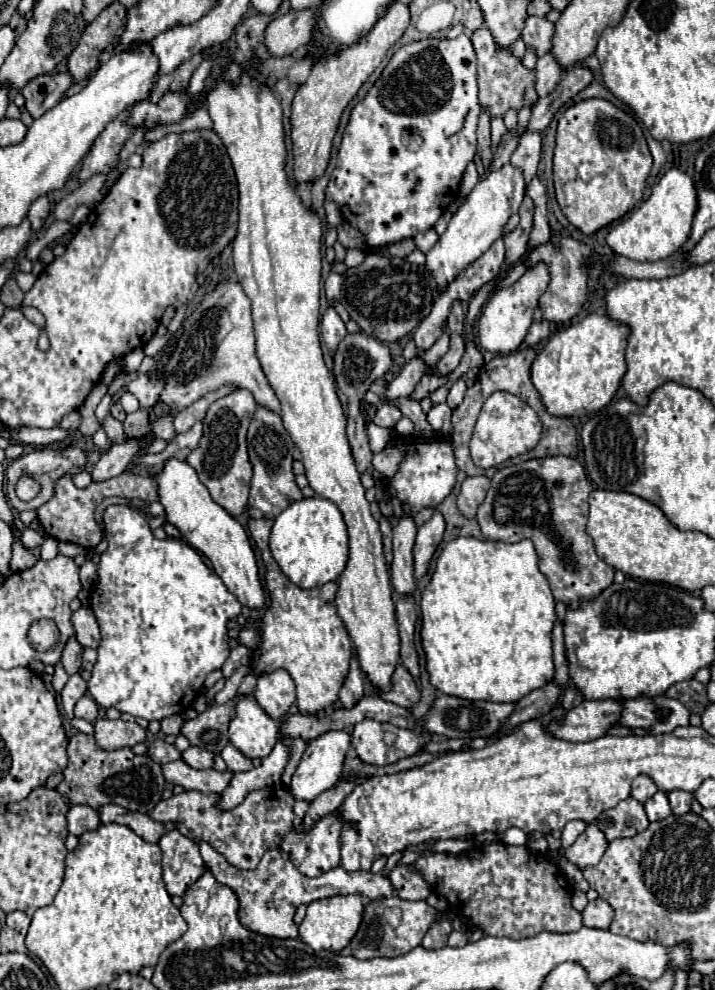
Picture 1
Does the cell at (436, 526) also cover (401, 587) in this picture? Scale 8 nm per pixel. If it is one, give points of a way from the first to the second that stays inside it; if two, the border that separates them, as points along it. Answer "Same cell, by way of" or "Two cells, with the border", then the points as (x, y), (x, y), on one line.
Two cells, with the border (416, 581), (416, 579), (414, 579), (413, 548), (415, 545), (415, 538), (418, 529)

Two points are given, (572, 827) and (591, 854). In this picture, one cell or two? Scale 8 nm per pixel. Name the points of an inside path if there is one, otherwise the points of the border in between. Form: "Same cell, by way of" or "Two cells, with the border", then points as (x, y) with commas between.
Two cells, with the border (563, 853), (565, 850), (568, 850), (569, 846), (572, 846), (573, 842), (575, 842), (575, 840), (585, 831), (585, 828), (588, 826), (588, 823)

